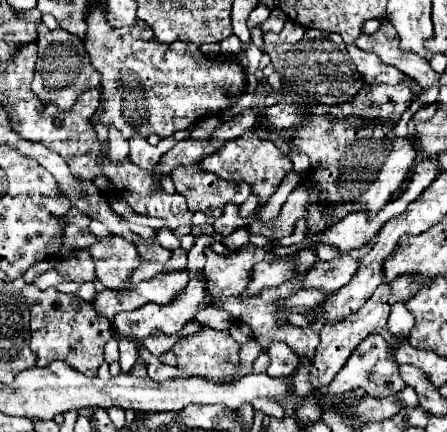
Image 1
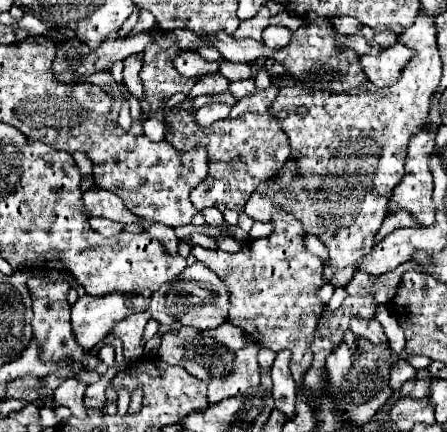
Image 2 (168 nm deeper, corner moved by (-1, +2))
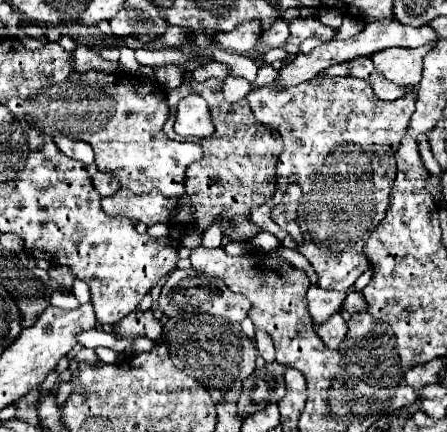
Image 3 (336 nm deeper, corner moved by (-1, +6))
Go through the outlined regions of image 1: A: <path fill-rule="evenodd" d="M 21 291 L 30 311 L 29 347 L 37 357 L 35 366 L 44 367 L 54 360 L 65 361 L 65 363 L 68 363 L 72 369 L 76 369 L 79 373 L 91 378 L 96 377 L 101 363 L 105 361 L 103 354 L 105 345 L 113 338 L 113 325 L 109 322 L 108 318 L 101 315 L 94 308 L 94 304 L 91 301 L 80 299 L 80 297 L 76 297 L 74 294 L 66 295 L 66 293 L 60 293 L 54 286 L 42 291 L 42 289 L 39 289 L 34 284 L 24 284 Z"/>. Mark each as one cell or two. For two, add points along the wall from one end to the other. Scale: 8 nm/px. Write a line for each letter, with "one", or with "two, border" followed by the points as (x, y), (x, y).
A: one

